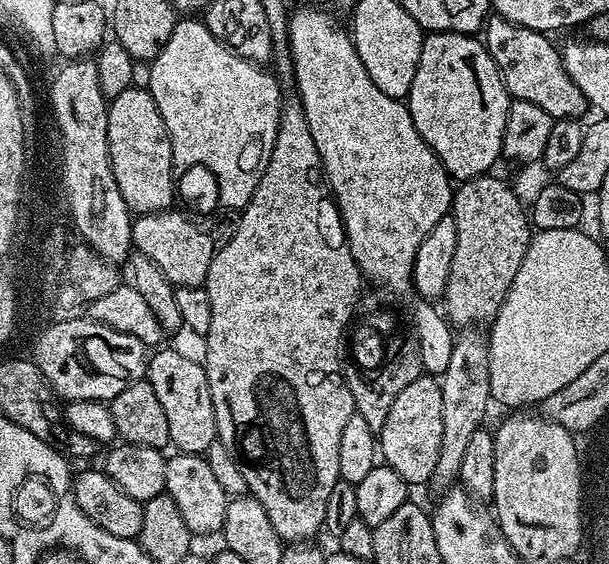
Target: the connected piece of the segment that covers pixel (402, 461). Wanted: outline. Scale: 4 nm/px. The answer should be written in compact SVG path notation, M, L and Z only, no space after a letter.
M428 373L407 385L395 397L387 421L379 432L379 455L384 466L395 469L410 485L428 484L439 461L439 445L443 445L443 397L440 382Z

